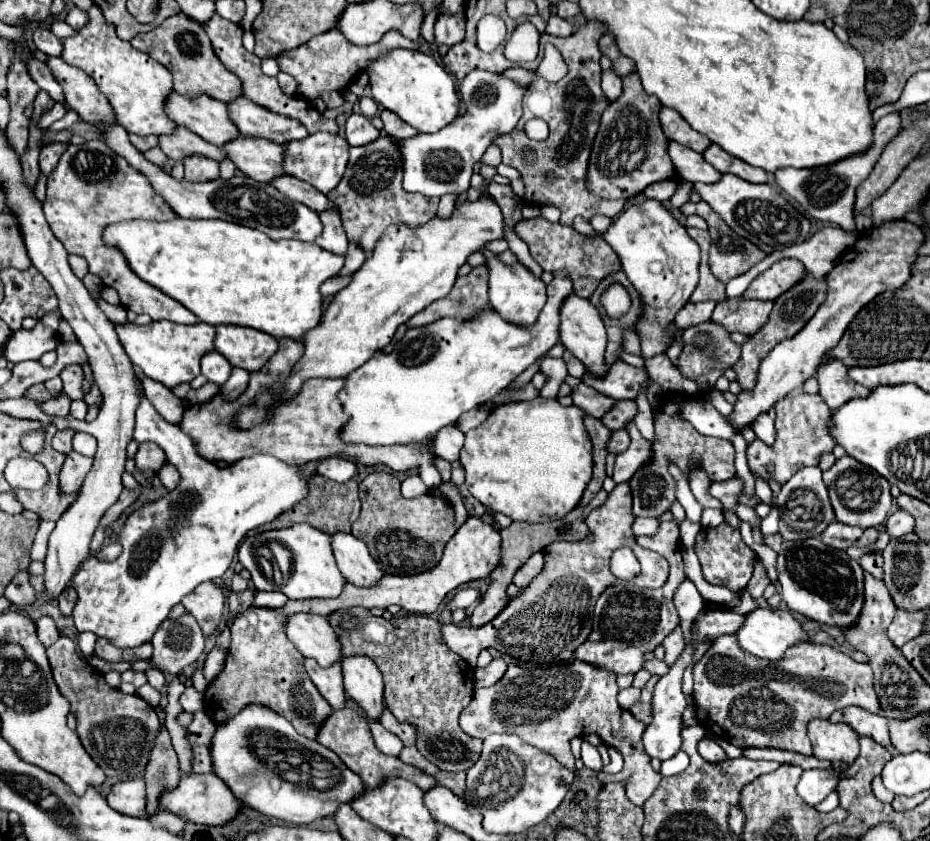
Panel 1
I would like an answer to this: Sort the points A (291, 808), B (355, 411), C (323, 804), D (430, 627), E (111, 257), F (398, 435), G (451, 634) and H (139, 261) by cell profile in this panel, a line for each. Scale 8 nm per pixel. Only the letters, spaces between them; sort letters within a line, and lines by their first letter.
A C
B F
D
E
G
H

